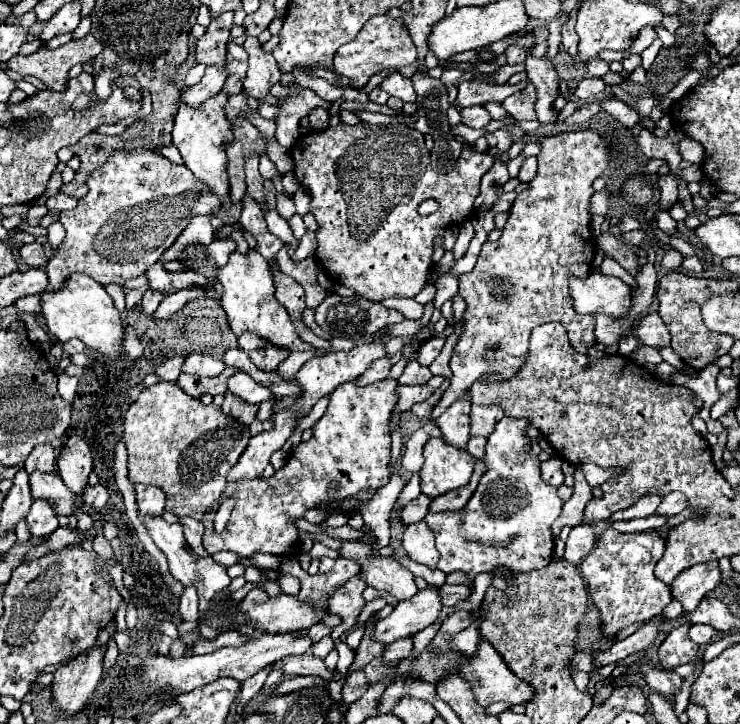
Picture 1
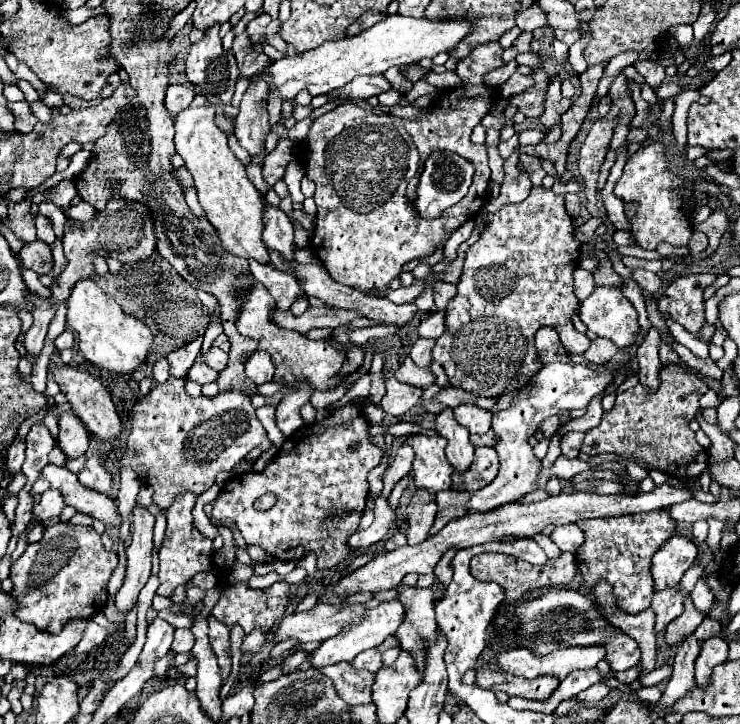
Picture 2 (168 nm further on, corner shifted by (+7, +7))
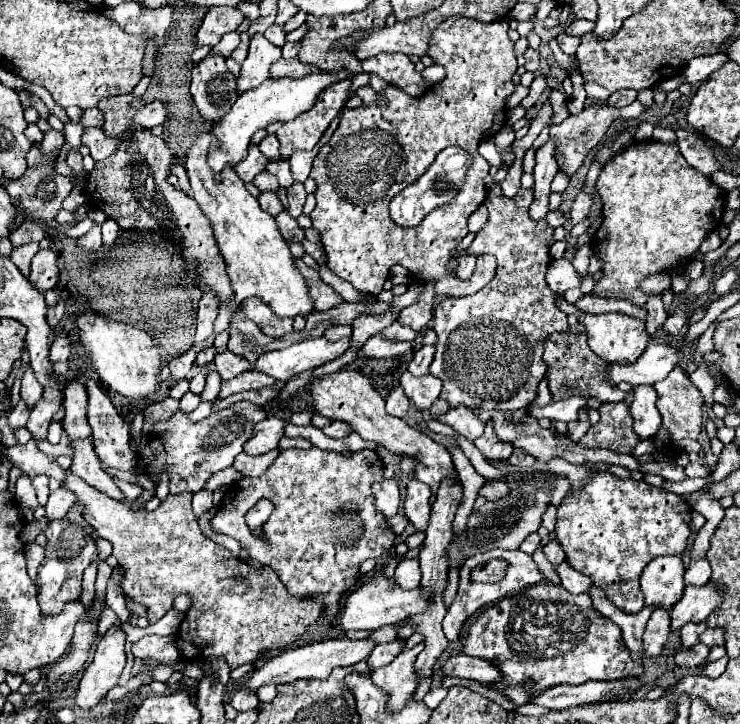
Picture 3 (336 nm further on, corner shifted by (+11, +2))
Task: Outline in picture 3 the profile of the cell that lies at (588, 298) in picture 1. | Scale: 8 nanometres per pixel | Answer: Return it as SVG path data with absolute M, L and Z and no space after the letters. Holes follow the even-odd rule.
M621 312L613 314L585 314L583 324L587 328L589 336L589 348L607 364L629 364L637 362L637 358L643 354L649 342L649 334L645 330L645 322L641 318L633 318Z

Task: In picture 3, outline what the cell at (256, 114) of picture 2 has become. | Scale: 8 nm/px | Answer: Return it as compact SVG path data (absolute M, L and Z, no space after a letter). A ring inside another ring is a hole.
M249 146L247 158L235 166L235 172L243 182L253 182L253 178L265 172L265 168L267 168L267 158L259 152L257 146Z

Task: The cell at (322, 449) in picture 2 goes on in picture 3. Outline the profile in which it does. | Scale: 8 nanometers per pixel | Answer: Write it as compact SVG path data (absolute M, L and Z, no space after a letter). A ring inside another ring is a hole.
M289 448L279 454L279 458L267 468L265 474L257 478L243 476L239 482L233 482L227 488L217 508L217 514L211 520L211 528L219 534L235 538L243 548L249 550L249 556L253 560L273 566L277 576L289 590L289 594L321 596L325 606L325 618L333 622L341 608L341 598L347 592L351 592L351 588L357 584L361 576L359 574L361 562L367 558L381 558L395 544L397 534L387 526L387 520L381 518L373 506L371 486L381 480L383 480L383 462L375 450L359 450L345 456L339 452L327 452L319 448L311 450ZM261 498L271 500L275 508L269 520L263 524L265 538L255 538L245 524L245 514Z

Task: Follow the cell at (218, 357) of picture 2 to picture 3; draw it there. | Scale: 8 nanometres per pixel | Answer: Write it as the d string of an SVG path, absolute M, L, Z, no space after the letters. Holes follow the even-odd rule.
M229 350L223 352L223 354L217 354L215 360L213 360L213 364L215 364L215 370L219 372L219 376L223 380L231 380L233 376L251 370L251 364L245 358L237 356L237 354L229 352Z

